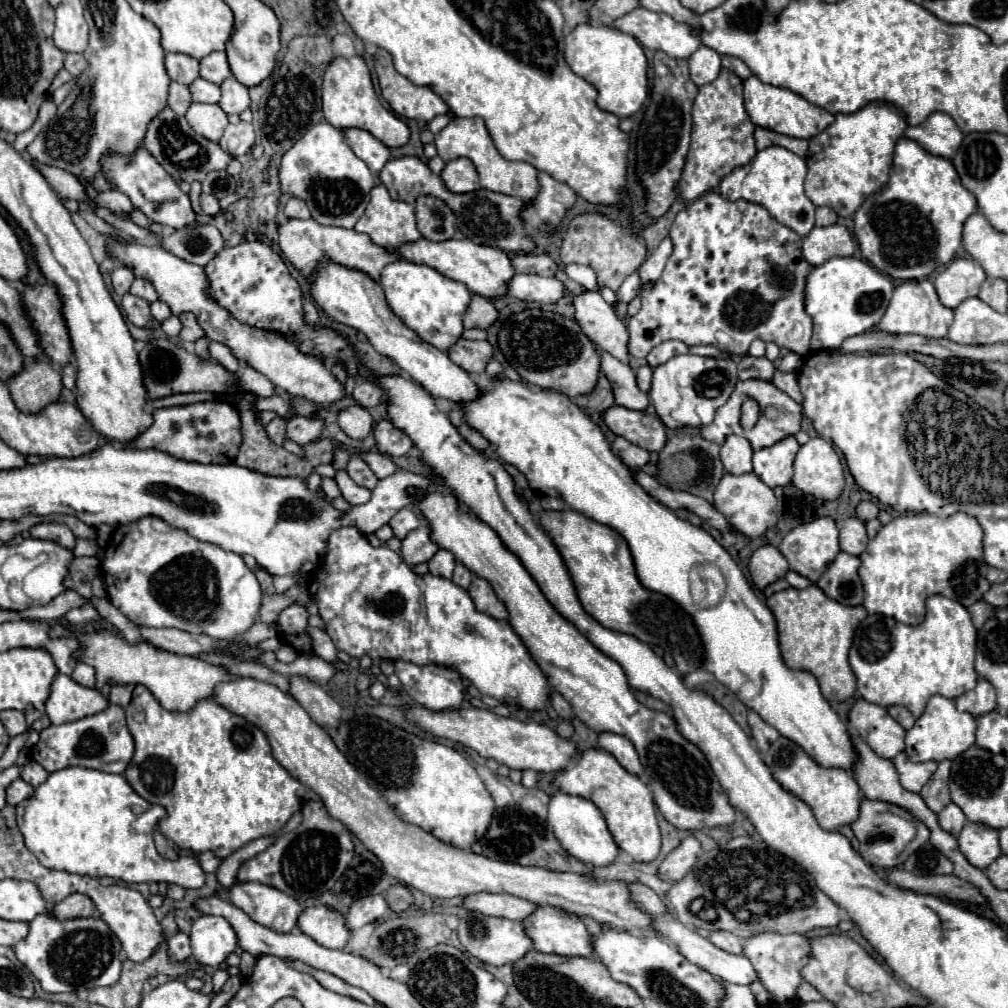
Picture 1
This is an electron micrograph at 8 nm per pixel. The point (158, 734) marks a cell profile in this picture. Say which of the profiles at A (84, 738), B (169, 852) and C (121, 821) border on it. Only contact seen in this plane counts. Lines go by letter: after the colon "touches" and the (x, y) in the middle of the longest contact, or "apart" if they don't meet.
A: touches (131, 739)
B: touches (167, 838)
C: touches (146, 799)

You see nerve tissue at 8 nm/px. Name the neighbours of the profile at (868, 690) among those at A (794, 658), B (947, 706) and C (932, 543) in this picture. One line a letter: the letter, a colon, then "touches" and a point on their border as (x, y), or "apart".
A: touches (850, 648)
B: touches (929, 699)
C: touches (924, 607)

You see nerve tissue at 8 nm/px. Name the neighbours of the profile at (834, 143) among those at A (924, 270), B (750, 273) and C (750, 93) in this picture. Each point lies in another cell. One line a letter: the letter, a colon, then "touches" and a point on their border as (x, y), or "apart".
A: touches (885, 183)
B: apart
C: touches (823, 129)

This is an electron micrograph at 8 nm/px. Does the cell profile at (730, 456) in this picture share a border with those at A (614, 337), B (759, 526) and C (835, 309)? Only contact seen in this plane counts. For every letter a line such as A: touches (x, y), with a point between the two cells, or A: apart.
A: apart
B: touches (738, 474)
C: apart

